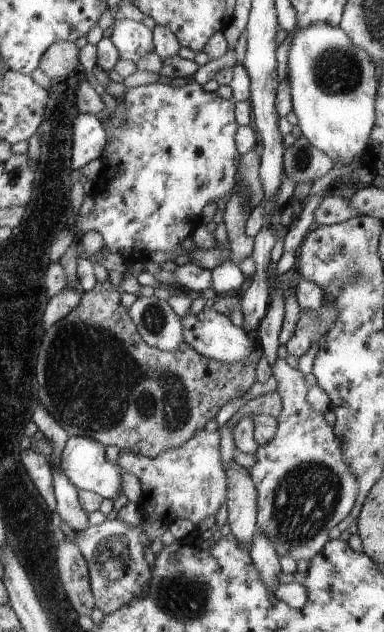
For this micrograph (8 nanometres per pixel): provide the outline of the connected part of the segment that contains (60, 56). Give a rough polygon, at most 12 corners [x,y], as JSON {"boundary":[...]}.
{"boundary":[[54,42],[39,68],[50,79],[68,76],[79,65],[74,42]]}

